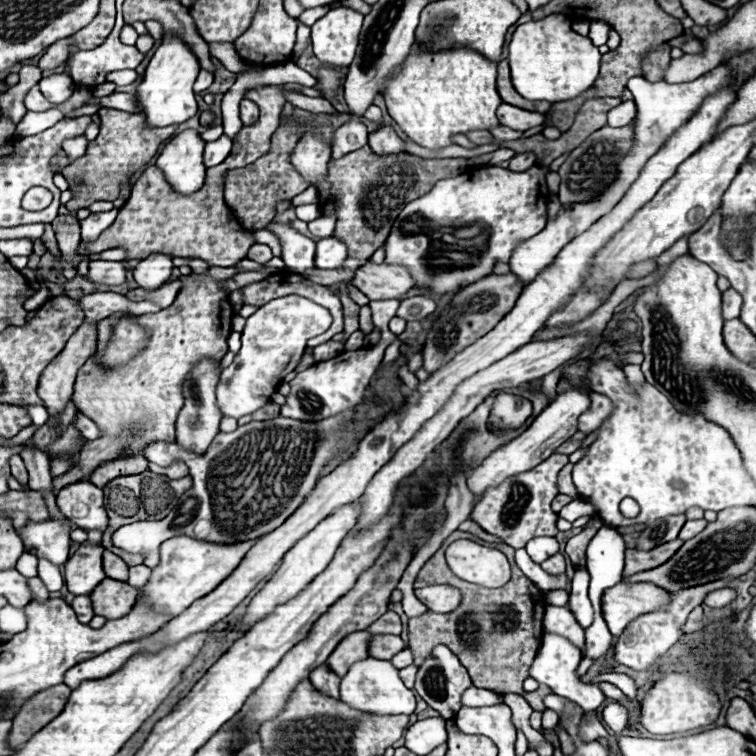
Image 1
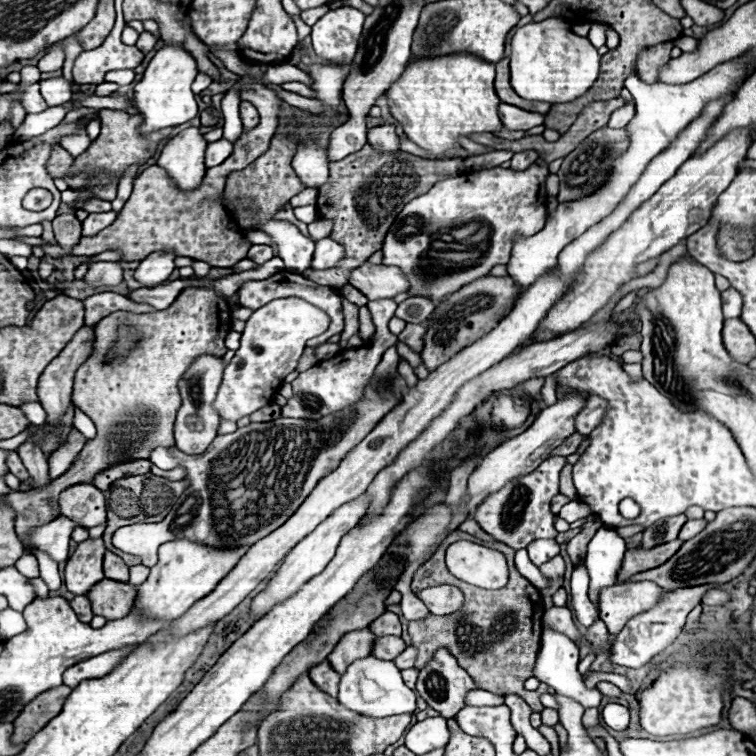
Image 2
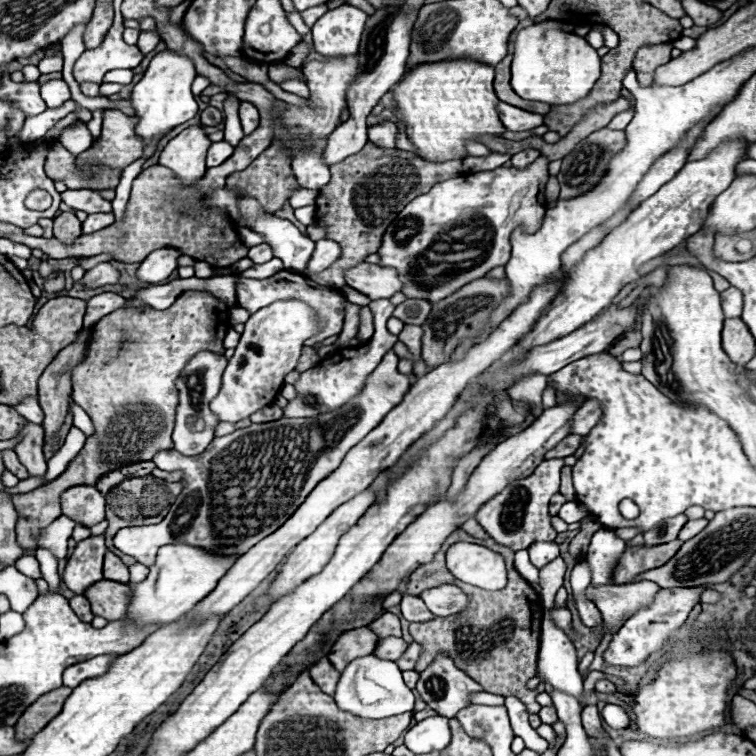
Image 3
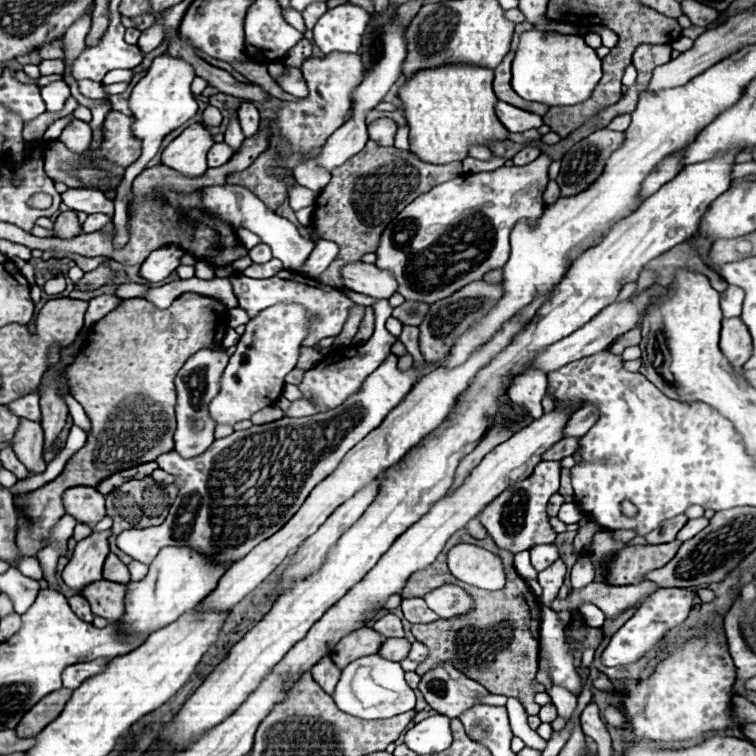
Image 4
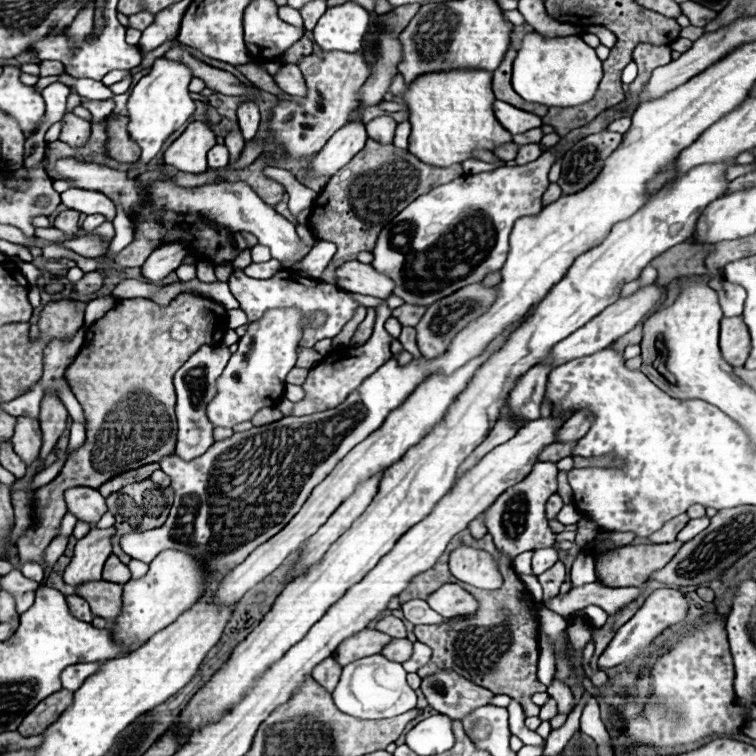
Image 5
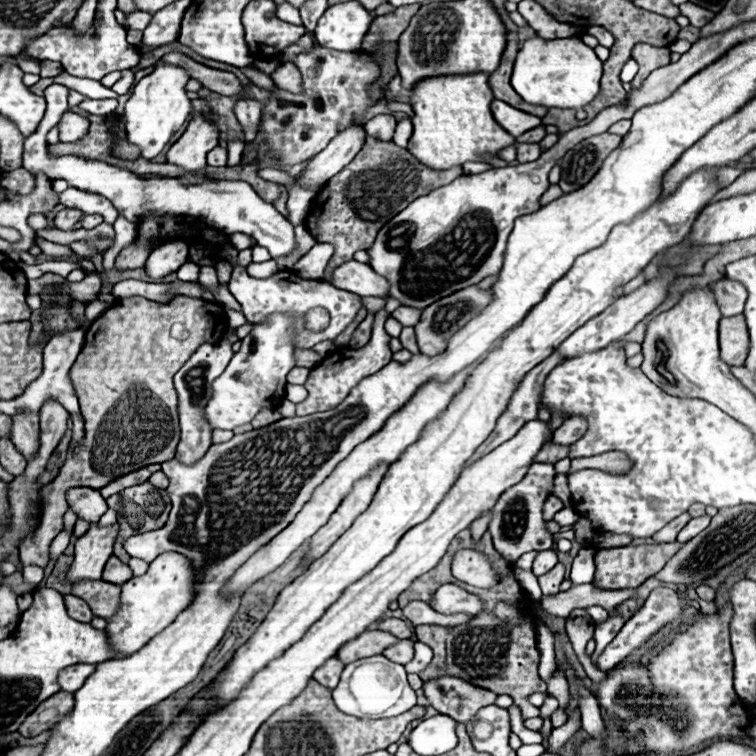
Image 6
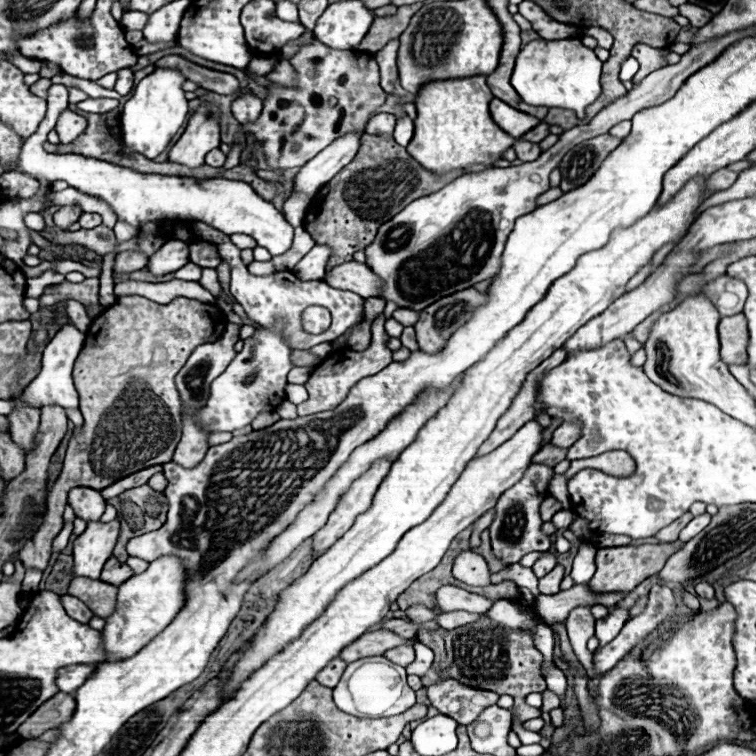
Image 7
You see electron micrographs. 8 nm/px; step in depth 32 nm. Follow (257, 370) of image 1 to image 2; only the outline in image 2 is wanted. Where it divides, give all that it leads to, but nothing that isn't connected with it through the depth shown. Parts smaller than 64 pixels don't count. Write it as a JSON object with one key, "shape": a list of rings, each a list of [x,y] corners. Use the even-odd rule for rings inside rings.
{"shape":[[[294,296],[278,298],[254,310],[252,316],[246,320],[246,328],[242,332],[236,356],[224,368],[218,396],[214,402],[218,414],[224,420],[240,420],[242,416],[250,416],[252,412],[270,404],[284,376],[296,368],[306,348],[306,340],[322,334],[328,324],[330,318],[324,310],[318,310],[318,306]]]}

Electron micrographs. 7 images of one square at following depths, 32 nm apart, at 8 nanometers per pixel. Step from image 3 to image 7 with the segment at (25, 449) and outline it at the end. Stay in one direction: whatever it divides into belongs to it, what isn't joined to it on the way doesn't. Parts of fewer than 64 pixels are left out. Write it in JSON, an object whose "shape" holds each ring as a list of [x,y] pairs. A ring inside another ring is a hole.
{"shape":[[[18,406],[12,414],[8,414],[10,420],[10,436],[12,440],[28,454],[34,448],[34,436],[38,432],[40,422],[40,410],[30,406]]]}

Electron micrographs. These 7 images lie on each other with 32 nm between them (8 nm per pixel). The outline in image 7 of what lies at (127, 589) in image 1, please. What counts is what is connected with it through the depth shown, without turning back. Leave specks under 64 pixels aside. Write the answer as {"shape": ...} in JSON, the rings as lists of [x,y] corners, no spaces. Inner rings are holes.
{"shape":[[[74,578],[70,582],[68,594],[80,598],[94,612],[94,616],[108,618],[114,612],[114,608],[116,608],[118,586],[108,584],[108,582],[102,582],[102,580]]]}

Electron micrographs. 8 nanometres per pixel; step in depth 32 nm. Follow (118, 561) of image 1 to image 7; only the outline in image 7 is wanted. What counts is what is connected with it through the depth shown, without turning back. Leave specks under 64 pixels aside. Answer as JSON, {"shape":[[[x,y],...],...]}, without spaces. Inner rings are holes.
{"shape":[[[110,558],[106,564],[104,564],[104,570],[102,570],[102,576],[100,580],[102,582],[108,582],[108,584],[114,584],[114,586],[120,586],[122,582],[126,582],[126,578],[134,576],[134,572],[130,570],[130,566],[118,562],[118,558]]]}

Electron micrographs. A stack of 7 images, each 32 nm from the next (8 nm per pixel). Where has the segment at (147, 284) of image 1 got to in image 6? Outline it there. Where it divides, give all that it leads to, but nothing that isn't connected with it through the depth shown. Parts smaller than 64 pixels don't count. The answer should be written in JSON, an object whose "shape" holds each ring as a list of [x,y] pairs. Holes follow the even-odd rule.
{"shape":[[[174,240],[174,242],[164,242],[162,246],[158,246],[158,250],[152,250],[144,272],[152,278],[152,280],[160,280],[164,276],[168,276],[170,272],[176,272],[182,264],[186,264],[188,258],[188,244],[182,240]]]}

